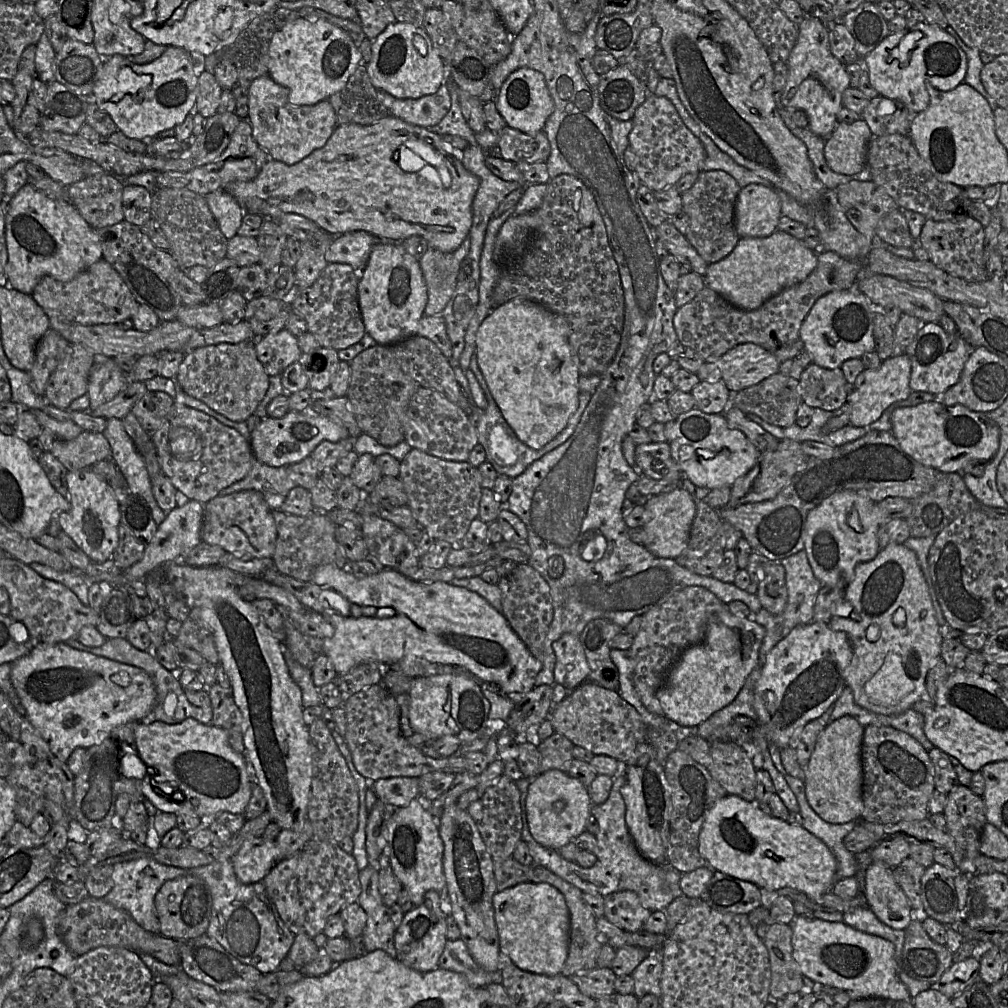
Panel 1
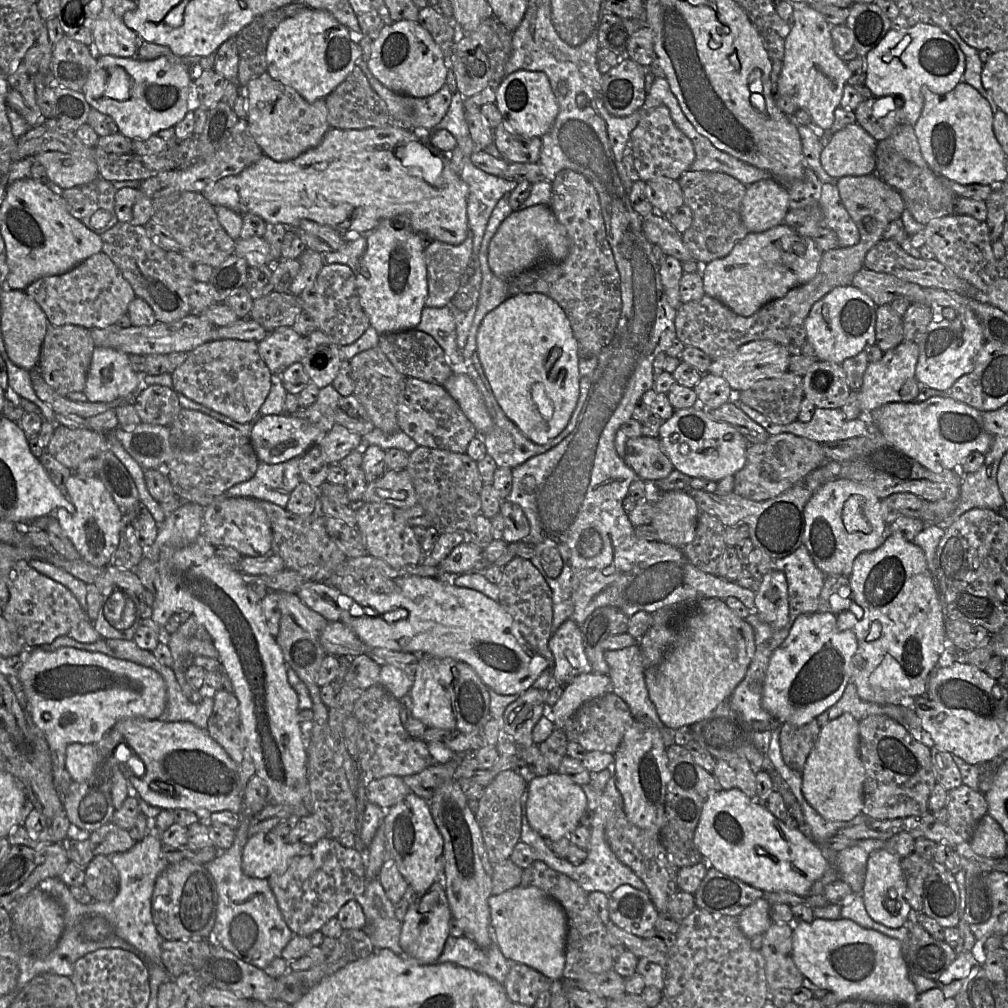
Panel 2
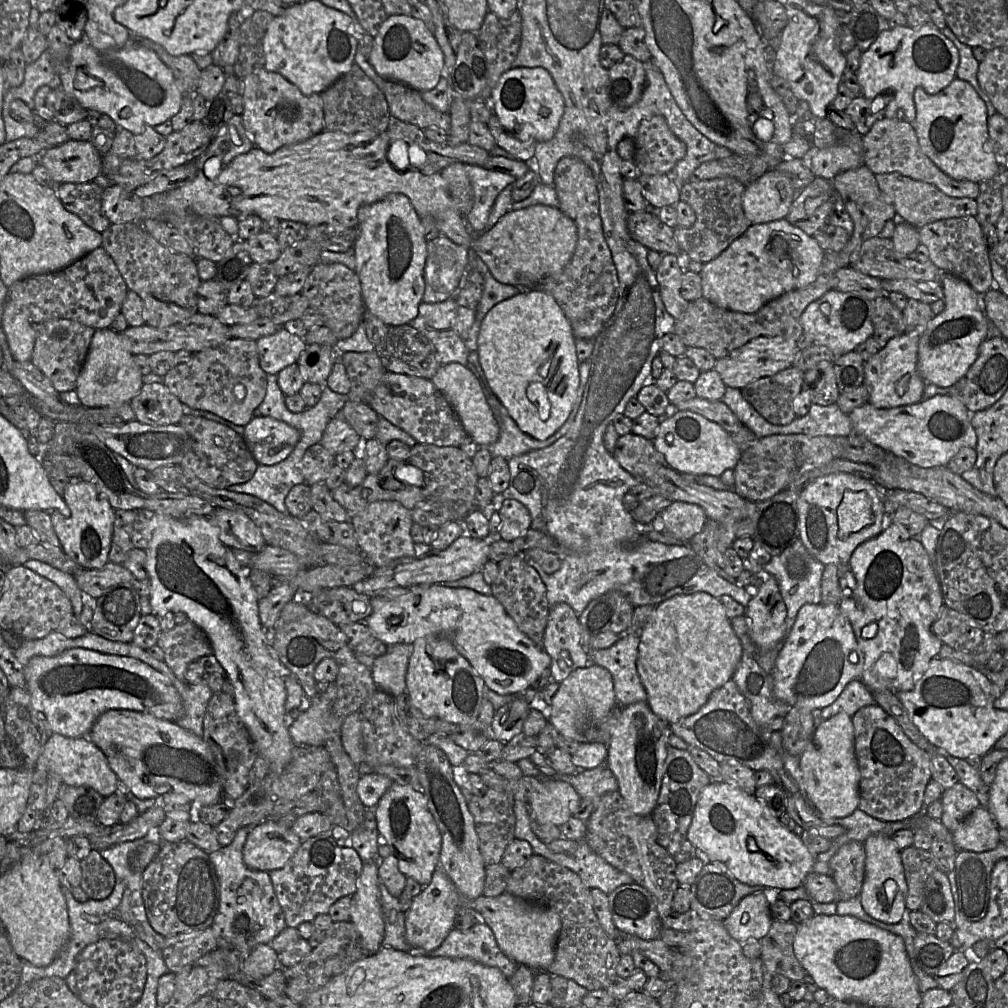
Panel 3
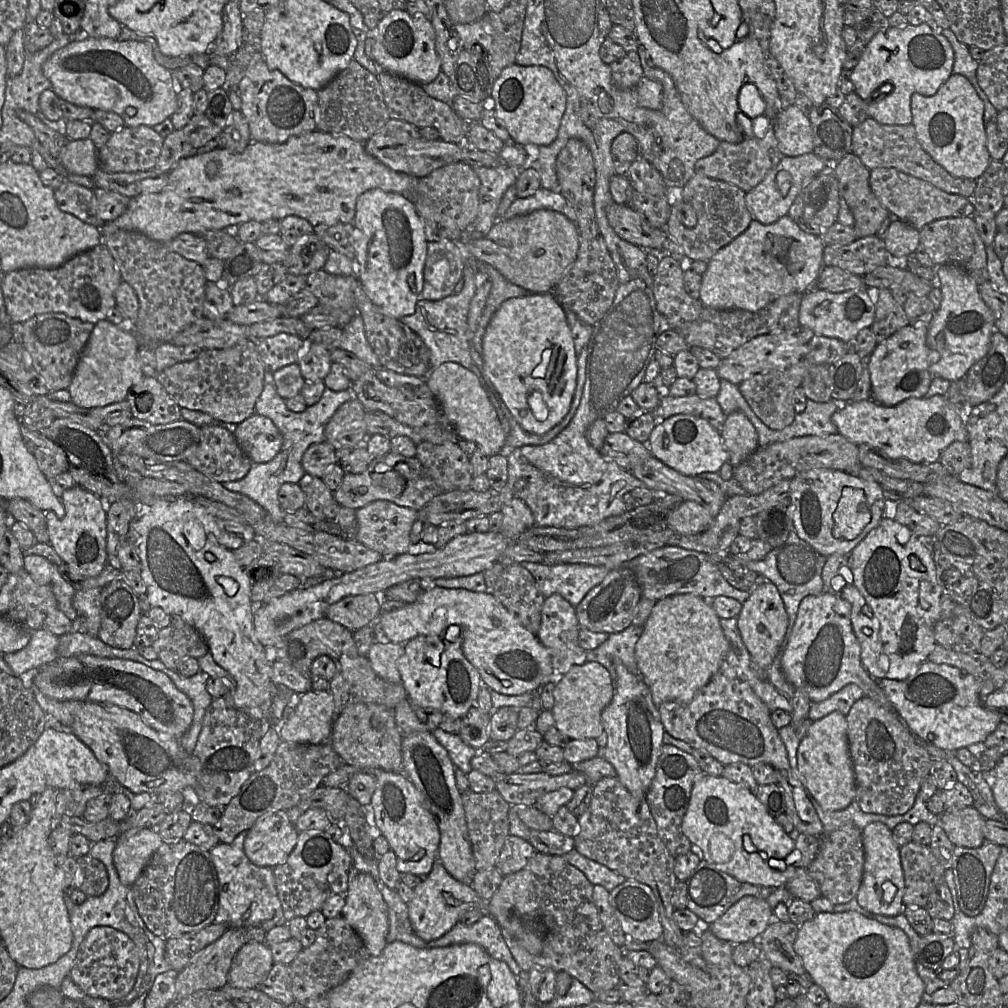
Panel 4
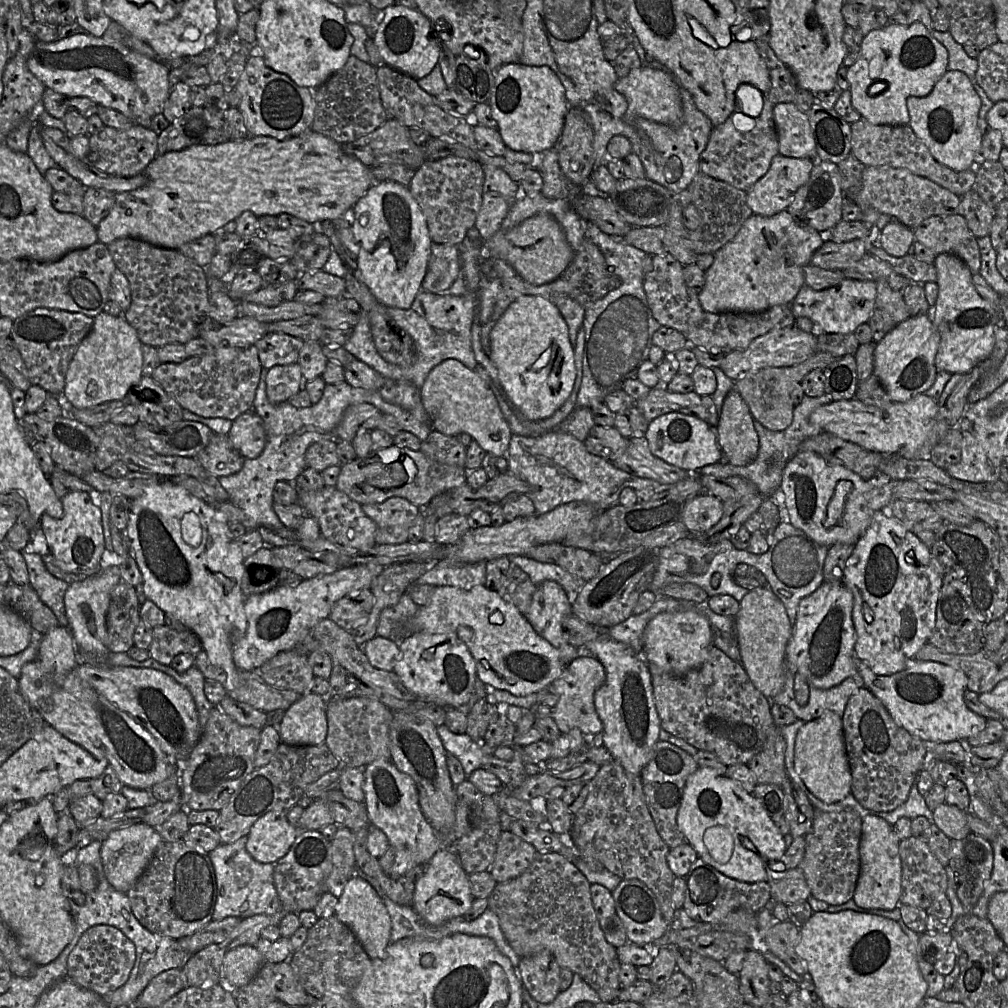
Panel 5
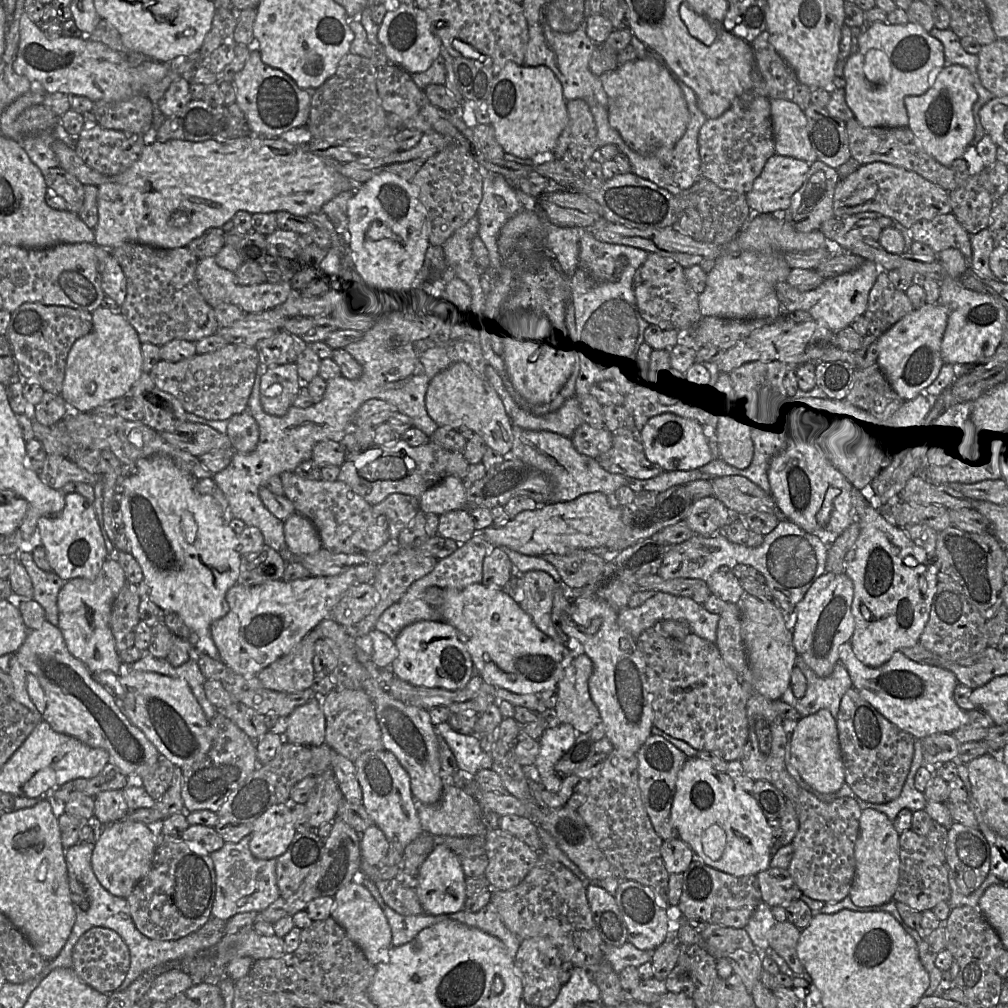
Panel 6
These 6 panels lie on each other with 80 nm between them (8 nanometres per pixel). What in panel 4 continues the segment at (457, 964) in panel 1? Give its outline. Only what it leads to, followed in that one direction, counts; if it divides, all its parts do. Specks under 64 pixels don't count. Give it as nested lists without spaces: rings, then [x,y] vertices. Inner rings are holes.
[[[490,914],[483,915],[469,926],[458,922],[442,937],[427,943],[428,948],[474,943],[482,947],[492,958],[506,963],[515,976],[521,972],[503,939],[499,925]]]

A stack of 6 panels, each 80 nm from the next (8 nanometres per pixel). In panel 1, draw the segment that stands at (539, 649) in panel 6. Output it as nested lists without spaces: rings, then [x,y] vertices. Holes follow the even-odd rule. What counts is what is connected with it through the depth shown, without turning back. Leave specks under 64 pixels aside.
[[[331,564],[317,567],[312,574],[311,582],[324,589],[334,590],[350,603],[361,607],[394,609],[394,615],[384,618],[323,615],[334,627],[334,635],[323,640],[322,653],[332,662],[338,675],[346,674],[355,666],[366,662],[385,664],[382,668],[390,667],[404,657],[413,655],[432,663],[465,668],[475,677],[498,685],[505,694],[515,692],[526,694],[536,687],[535,678],[542,668],[542,663],[531,654],[525,643],[510,627],[504,615],[476,592],[456,587],[449,582],[417,582],[396,570],[387,568],[374,575],[356,577],[349,570],[340,569]]]

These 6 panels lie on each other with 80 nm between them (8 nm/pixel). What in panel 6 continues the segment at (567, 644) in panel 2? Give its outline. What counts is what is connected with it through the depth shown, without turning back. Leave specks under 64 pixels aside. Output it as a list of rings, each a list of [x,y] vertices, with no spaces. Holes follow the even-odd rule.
[[[533,570],[517,573],[523,591],[520,607],[532,618],[536,627],[557,643],[564,644],[562,630],[551,619],[557,582],[547,572]]]

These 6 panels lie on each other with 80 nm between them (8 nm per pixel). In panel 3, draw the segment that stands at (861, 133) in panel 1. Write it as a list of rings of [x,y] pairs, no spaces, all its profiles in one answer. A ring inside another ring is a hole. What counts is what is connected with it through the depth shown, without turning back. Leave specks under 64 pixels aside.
[[[854,132],[843,143],[823,149],[812,146],[802,162],[816,177],[832,180],[837,174],[864,164],[862,135]]]

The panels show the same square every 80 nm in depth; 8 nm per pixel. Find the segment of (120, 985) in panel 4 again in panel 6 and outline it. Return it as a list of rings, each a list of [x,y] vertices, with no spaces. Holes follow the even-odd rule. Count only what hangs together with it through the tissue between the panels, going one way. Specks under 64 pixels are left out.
[[[93,927],[75,944],[72,952],[72,969],[91,988],[102,994],[118,991],[130,966],[130,953],[122,938],[113,930]]]

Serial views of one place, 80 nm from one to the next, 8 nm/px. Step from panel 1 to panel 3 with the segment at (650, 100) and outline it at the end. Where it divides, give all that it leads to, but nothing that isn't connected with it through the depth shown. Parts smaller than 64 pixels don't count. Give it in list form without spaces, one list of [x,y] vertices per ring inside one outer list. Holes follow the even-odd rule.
[[[661,115],[643,119],[635,142],[635,163],[638,175],[669,175],[686,154],[686,146],[670,130]]]

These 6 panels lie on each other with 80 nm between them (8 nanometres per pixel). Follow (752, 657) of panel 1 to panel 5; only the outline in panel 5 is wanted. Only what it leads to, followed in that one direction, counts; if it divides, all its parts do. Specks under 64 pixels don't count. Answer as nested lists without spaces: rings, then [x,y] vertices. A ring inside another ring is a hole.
[[[695,610],[662,612],[653,617],[644,630],[641,656],[647,663],[653,663],[673,675],[683,676],[706,660],[711,645],[710,623],[702,613]]]

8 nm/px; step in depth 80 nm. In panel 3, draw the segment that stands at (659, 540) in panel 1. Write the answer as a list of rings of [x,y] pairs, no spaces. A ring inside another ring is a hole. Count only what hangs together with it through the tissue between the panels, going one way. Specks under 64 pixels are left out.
[[[672,501],[657,517],[657,523],[685,543],[702,531],[707,520],[702,507],[683,501]]]

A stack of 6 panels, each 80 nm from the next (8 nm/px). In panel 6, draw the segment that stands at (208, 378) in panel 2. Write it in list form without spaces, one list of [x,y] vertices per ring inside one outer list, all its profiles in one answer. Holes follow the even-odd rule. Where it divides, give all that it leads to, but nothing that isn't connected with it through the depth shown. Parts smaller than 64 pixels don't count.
[[[226,344],[214,352],[196,354],[179,362],[160,360],[152,367],[148,374],[160,390],[177,398],[187,413],[207,420],[228,421],[233,415],[247,410],[258,365],[259,357],[254,347]]]

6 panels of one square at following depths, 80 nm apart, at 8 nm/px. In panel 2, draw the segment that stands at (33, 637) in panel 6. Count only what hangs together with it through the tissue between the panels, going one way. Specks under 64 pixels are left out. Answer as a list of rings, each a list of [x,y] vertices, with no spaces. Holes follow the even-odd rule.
[[[139,717],[122,719],[112,729],[122,734],[131,752],[143,762],[145,767],[143,776],[136,776],[126,766],[124,776],[131,791],[150,805],[162,810],[185,809],[194,813],[199,809],[206,809],[210,813],[226,810],[233,813],[241,812],[245,788],[240,781],[238,766],[207,730],[186,721],[166,722],[161,719]]]

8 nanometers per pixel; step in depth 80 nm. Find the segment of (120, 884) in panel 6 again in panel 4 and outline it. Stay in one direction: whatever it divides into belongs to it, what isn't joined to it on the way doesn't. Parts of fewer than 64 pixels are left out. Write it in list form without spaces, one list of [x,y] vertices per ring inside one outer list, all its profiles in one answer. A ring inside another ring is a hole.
[[[131,829],[116,838],[113,863],[119,880],[131,887],[163,843],[156,829]]]

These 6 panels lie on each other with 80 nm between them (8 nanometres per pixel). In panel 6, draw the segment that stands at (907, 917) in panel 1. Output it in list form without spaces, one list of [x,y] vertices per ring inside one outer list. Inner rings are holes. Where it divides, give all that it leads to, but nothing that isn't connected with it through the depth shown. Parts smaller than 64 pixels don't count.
[[[865,809],[859,820],[859,836],[855,843],[856,870],[849,892],[859,907],[876,906],[892,900],[899,878],[899,834],[888,817],[879,811]]]

